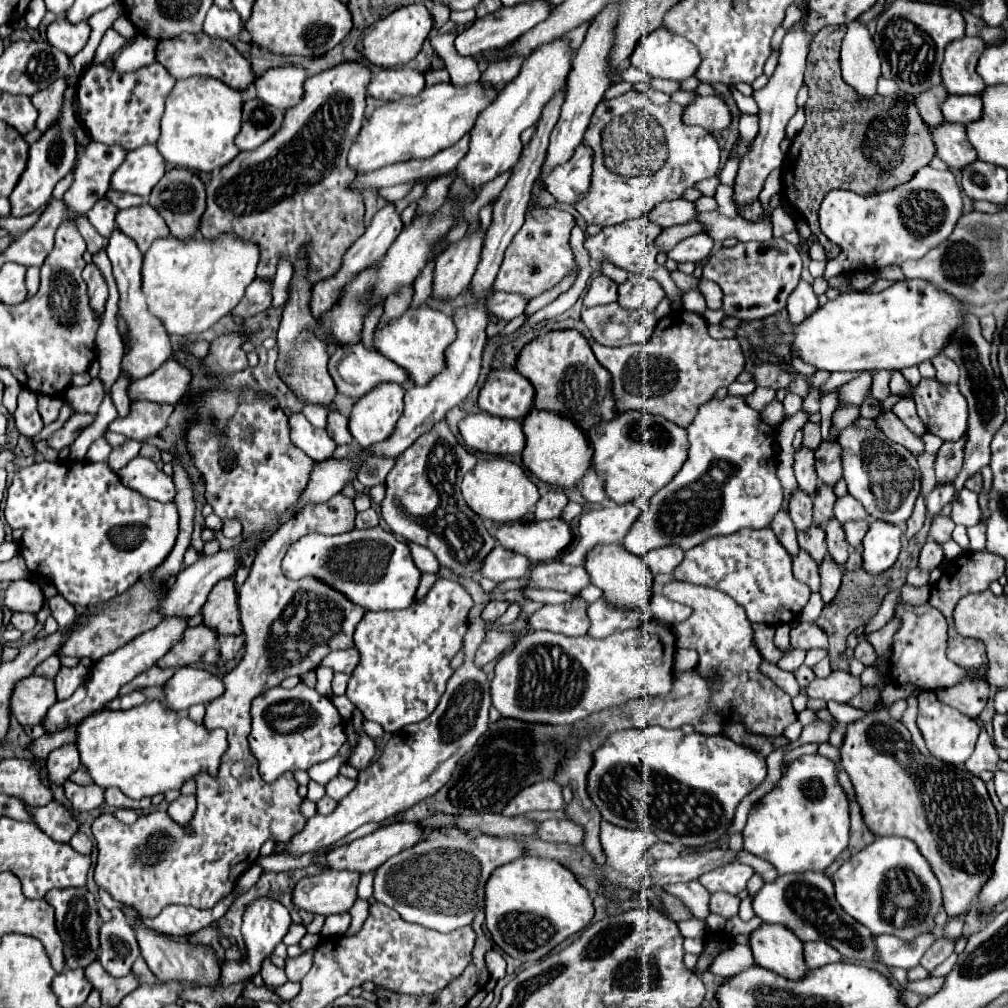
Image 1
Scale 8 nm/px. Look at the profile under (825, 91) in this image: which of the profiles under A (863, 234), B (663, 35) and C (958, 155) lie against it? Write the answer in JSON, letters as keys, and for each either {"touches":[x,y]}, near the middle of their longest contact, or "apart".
{"A":{"touches":[863,194]},"B":"apart","C":{"touches":[932,142]}}

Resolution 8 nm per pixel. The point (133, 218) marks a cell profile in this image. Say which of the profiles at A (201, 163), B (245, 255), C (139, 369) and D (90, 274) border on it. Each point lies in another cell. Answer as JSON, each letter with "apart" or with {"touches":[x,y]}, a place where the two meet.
{"A":"apart","B":{"touches":[153,241]},"C":{"touches":[131,239]},"D":"apart"}

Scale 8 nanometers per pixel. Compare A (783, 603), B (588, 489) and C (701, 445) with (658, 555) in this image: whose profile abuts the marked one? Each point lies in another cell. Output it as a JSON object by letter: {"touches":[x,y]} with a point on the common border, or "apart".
{"A":{"touches":[679,564]},"B":"apart","C":{"touches":[664,547]}}

